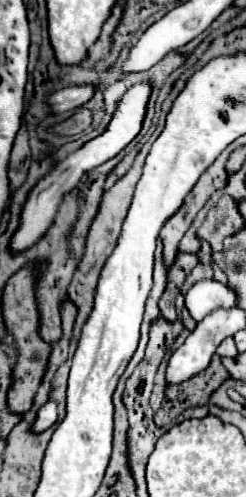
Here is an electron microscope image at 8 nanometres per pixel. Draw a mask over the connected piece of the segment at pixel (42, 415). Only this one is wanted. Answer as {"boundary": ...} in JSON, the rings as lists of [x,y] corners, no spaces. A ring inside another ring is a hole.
{"boundary":[[[49,400],[45,406],[41,406],[41,410],[37,412],[37,420],[33,424],[33,432],[41,432],[47,430],[49,426],[53,426],[57,422],[57,402]]]}

